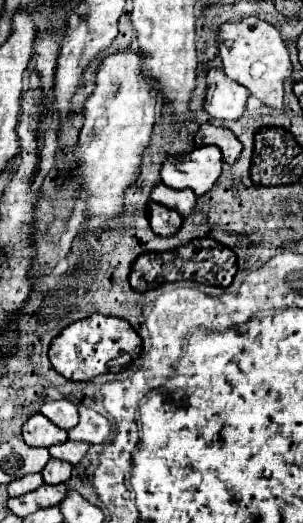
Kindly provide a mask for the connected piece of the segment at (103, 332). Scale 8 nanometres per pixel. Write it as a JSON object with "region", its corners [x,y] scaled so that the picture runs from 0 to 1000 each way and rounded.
{"region":[[[304,600],[211,627],[165,665],[165,692],[185,711],[231,727],[297,727],[350,711],[396,711],[429,688],[455,685],[469,669],[469,646],[436,631],[436,623],[403,608]]]}

